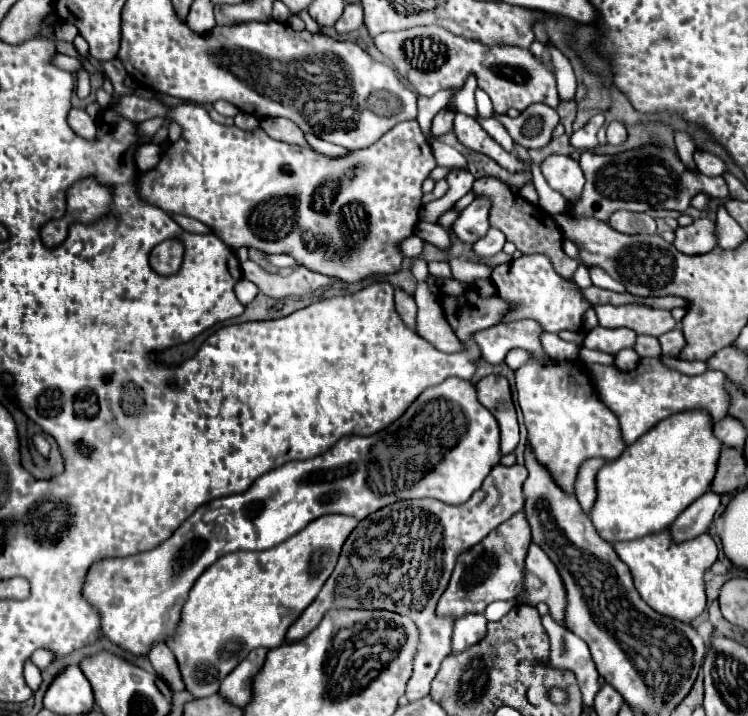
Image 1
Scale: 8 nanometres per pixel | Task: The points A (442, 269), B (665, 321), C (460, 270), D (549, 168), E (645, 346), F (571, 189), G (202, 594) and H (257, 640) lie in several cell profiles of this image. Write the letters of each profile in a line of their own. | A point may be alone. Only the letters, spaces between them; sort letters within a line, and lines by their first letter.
A
B
C
D F
E
G H

